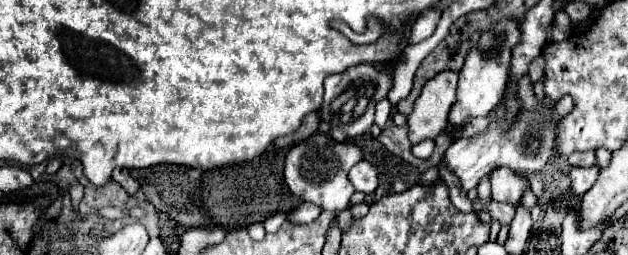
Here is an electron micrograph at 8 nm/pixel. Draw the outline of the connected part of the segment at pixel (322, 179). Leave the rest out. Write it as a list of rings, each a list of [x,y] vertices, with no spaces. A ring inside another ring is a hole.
[[[315,132],[311,138],[301,140],[301,144],[293,144],[289,148],[285,156],[285,182],[289,190],[301,200],[319,204],[323,210],[341,212],[347,208],[349,198],[355,192],[353,184],[347,178],[347,172],[361,158],[361,148],[357,148],[355,144],[335,142],[329,134]]]

